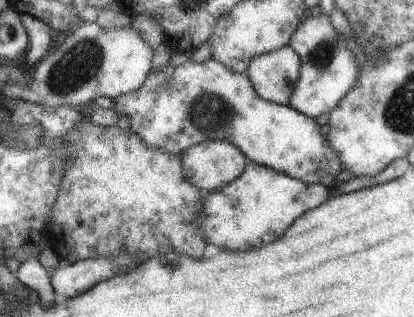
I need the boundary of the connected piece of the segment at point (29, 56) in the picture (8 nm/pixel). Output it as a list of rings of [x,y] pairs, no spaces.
[[[20,13],[20,15],[29,38],[22,61],[26,61],[27,65],[33,65],[46,54],[46,50],[50,46],[51,28],[41,19],[37,19],[32,15],[25,13]]]

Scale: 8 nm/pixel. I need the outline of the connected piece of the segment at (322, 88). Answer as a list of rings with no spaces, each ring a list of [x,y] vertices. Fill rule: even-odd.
[[[306,14],[289,45],[300,57],[301,65],[288,105],[313,119],[328,114],[356,80],[359,66],[356,66],[353,52],[346,48],[330,16],[324,14],[317,17]]]

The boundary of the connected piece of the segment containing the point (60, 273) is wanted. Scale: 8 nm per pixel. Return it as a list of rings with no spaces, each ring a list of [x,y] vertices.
[[[124,252],[122,255],[118,255],[117,257],[80,259],[72,264],[61,264],[55,268],[53,272],[50,272],[50,284],[52,285],[52,288],[57,296],[62,296],[69,299],[84,293],[85,290],[91,289],[92,286],[94,286],[97,282],[129,271],[136,265],[143,262],[144,261],[140,261],[126,252]]]

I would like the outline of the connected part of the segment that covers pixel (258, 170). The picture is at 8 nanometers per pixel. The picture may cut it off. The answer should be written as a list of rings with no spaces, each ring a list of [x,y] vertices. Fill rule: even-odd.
[[[248,161],[236,180],[223,189],[203,193],[203,208],[197,225],[207,244],[214,244],[221,250],[248,250],[275,241],[298,217],[320,206],[332,195],[324,185],[309,185]]]

